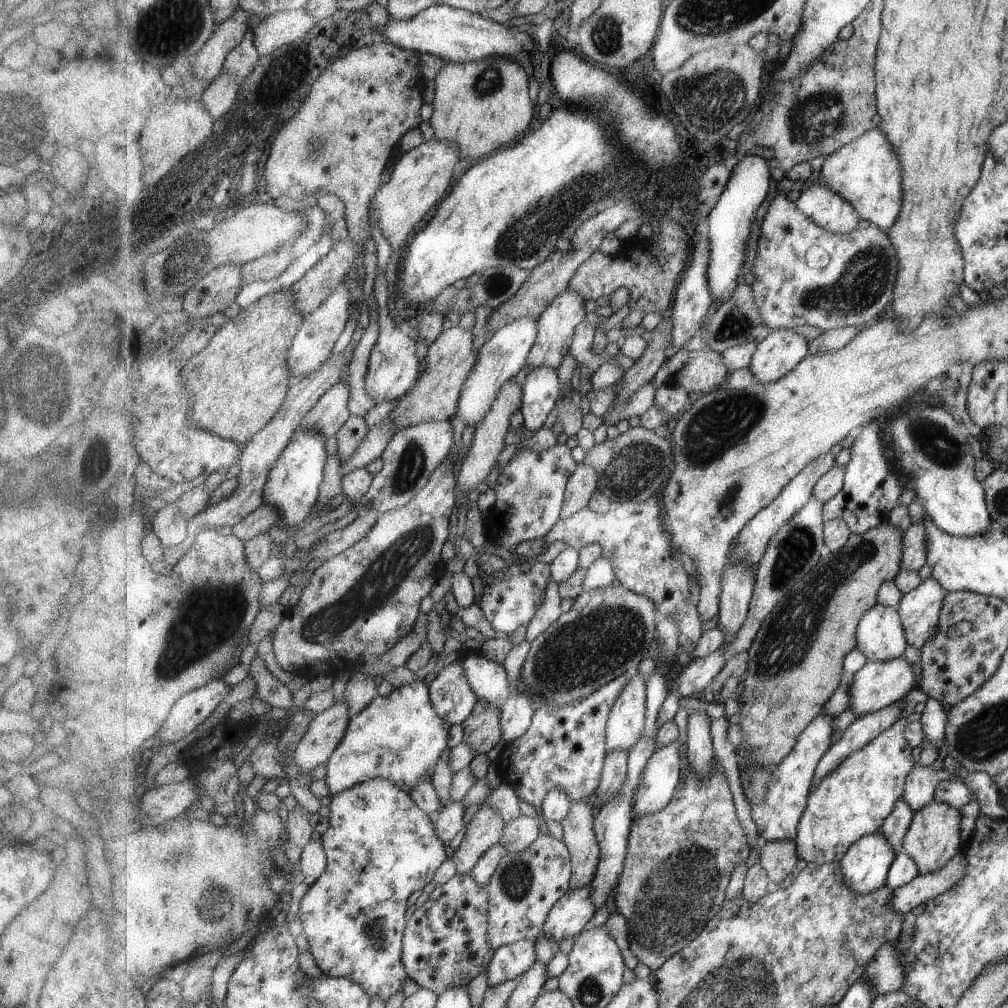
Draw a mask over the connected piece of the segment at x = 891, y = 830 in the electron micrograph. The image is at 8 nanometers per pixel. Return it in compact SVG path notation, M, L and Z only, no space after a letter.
M901 798L895 805L895 810L891 812L891 816L883 823L880 833L891 842L891 846L895 848L898 855L904 851L904 838L911 826L914 812L911 806Z

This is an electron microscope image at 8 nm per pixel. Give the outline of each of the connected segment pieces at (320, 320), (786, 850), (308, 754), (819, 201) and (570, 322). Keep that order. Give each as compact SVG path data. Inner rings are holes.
M345 280L335 291L335 294L325 300L319 310L304 317L299 332L295 335L288 358L289 372L294 380L313 374L331 358L331 352L333 352L333 348L336 348L335 344L337 344L339 336L347 328L347 322L349 322L349 316L351 316L351 306L351 296L347 292Z
M791 840L766 841L759 851L760 863L767 871L770 882L775 887L788 883L799 862L796 842Z
M345 700L318 714L295 750L295 764L305 772L326 765L343 742L351 718L350 706Z
M817 181L810 188L801 191L796 203L807 218L833 234L853 232L861 222L858 210L855 210L851 202Z
M567 289L538 320L539 332L537 342L531 349L530 357L525 368L527 374L531 374L537 368L553 368L558 370L561 366L561 360L566 354L570 354L570 348L573 344L575 330L577 326L587 318L587 310L585 310L585 298L573 290Z

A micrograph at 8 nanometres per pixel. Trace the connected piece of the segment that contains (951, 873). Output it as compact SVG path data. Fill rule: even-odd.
M963 849L951 862L933 874L919 875L909 884L895 889L891 898L891 908L899 914L907 915L921 904L951 890L967 874L967 856Z

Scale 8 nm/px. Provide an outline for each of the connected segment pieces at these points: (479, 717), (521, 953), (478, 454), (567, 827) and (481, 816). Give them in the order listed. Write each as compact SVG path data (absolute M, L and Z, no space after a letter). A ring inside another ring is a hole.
M478 700L473 714L462 724L463 744L469 744L476 754L487 754L501 742L501 709Z
M520 940L510 945L502 946L494 952L493 960L489 965L487 978L489 988L505 984L517 976L527 974L536 963L536 941Z
M510 380L503 386L503 390L499 392L499 398L495 400L491 412L483 418L483 422L477 426L472 438L470 449L466 456L461 460L460 473L458 474L458 502L463 500L463 496L467 492L471 492L477 488L481 482L487 480L487 476L493 472L499 454L505 448L505 434L513 429L511 424L511 416L514 416L517 410L521 409L523 403L523 387L517 384L515 380Z
M587 799L571 803L571 812L563 820L563 841L569 848L574 874L571 878L572 888L585 888L595 880L597 866L602 854L595 836L595 820L597 810Z
M482 806L466 826L466 832L451 860L457 866L458 874L469 874L481 857L495 844L501 842L505 820L491 806Z

